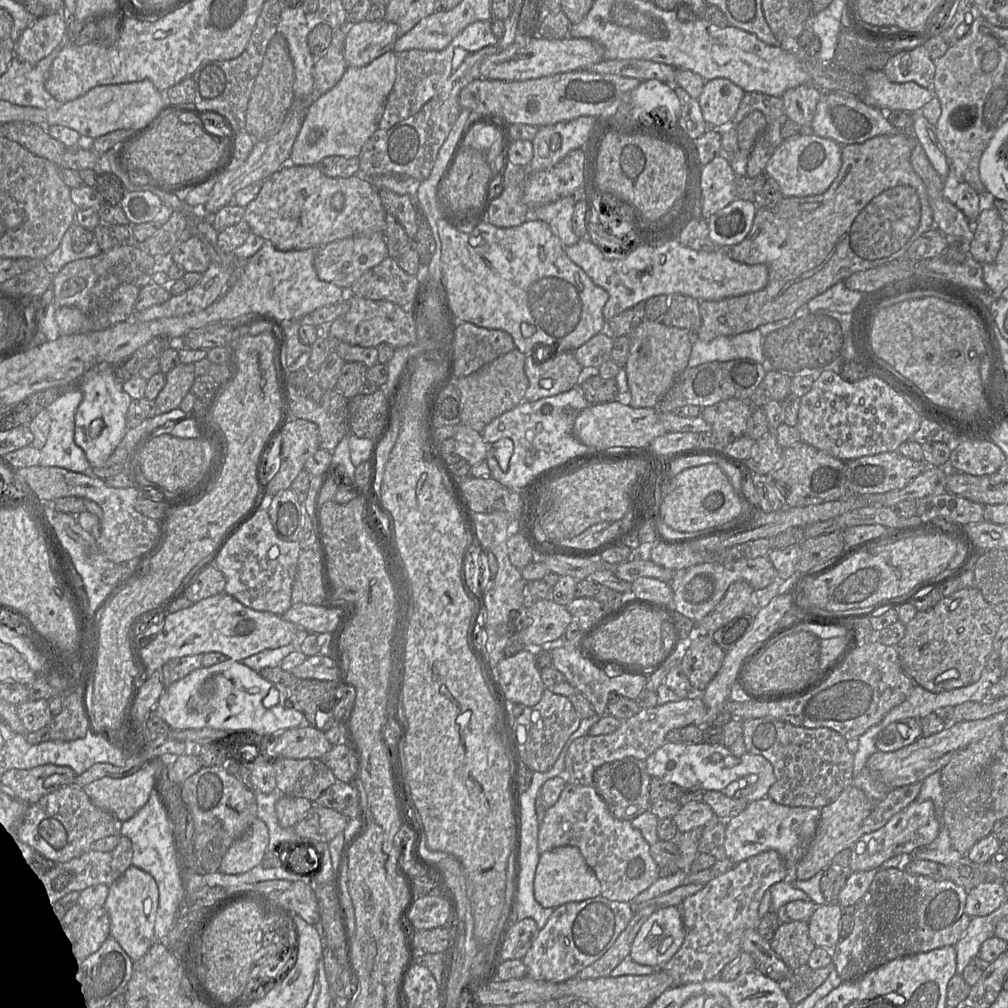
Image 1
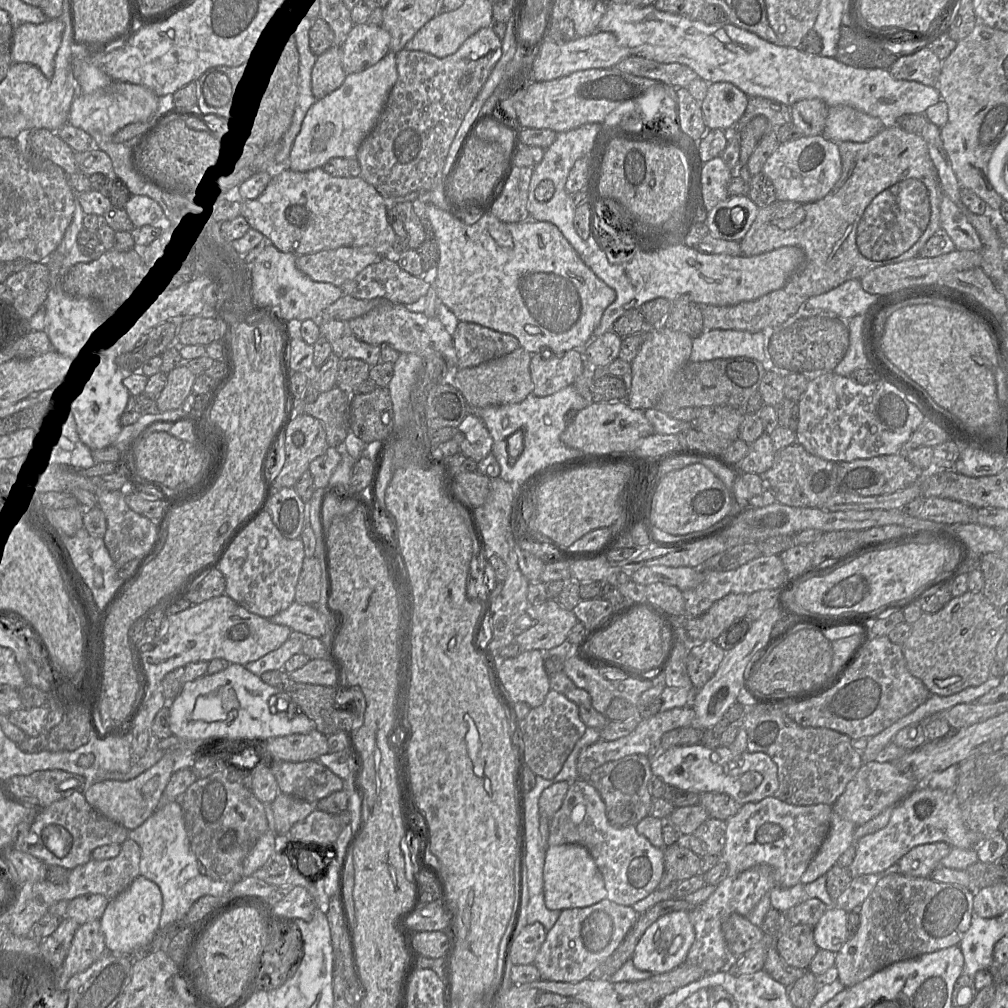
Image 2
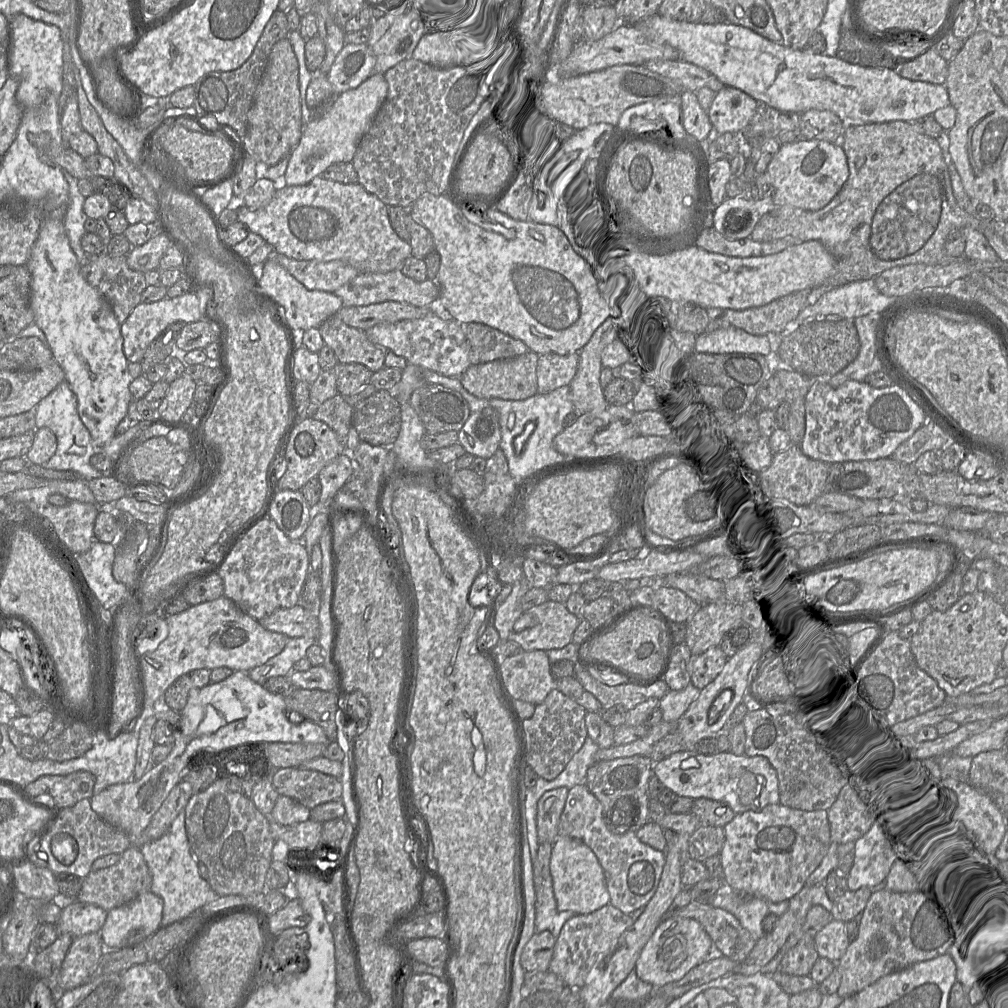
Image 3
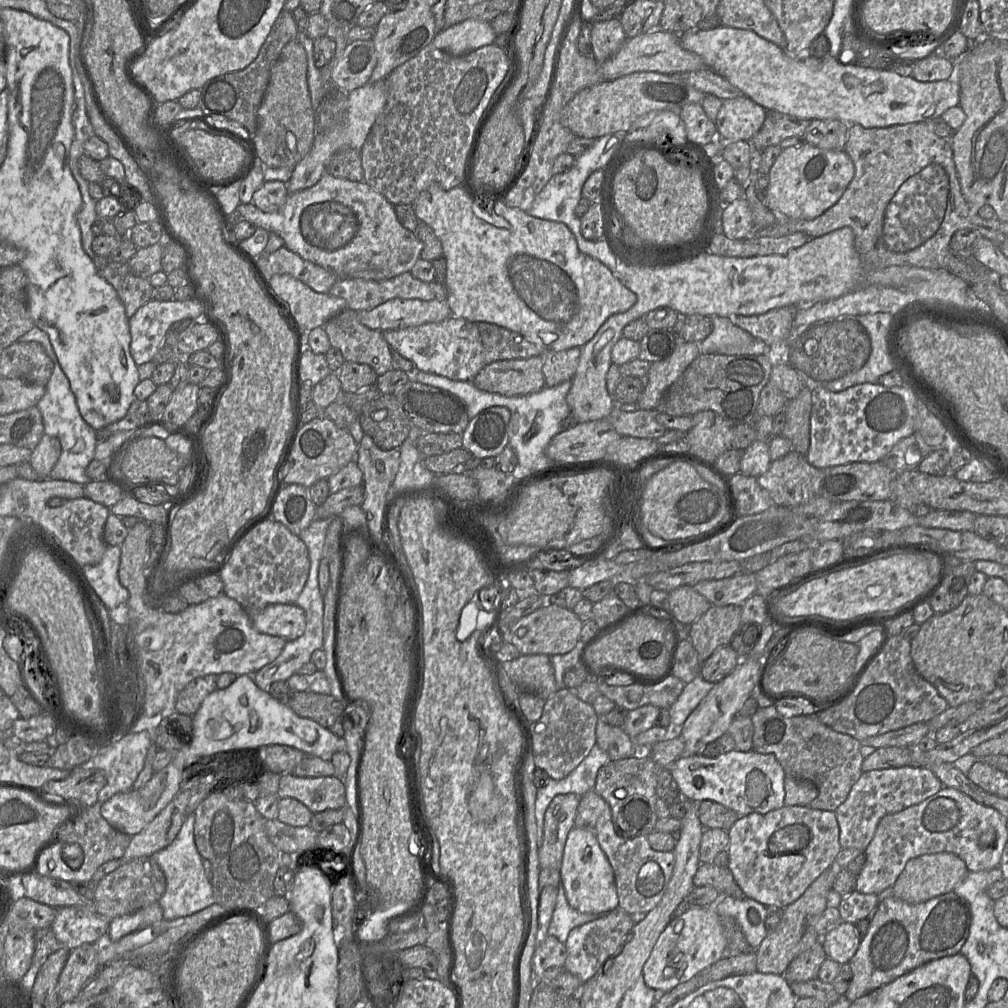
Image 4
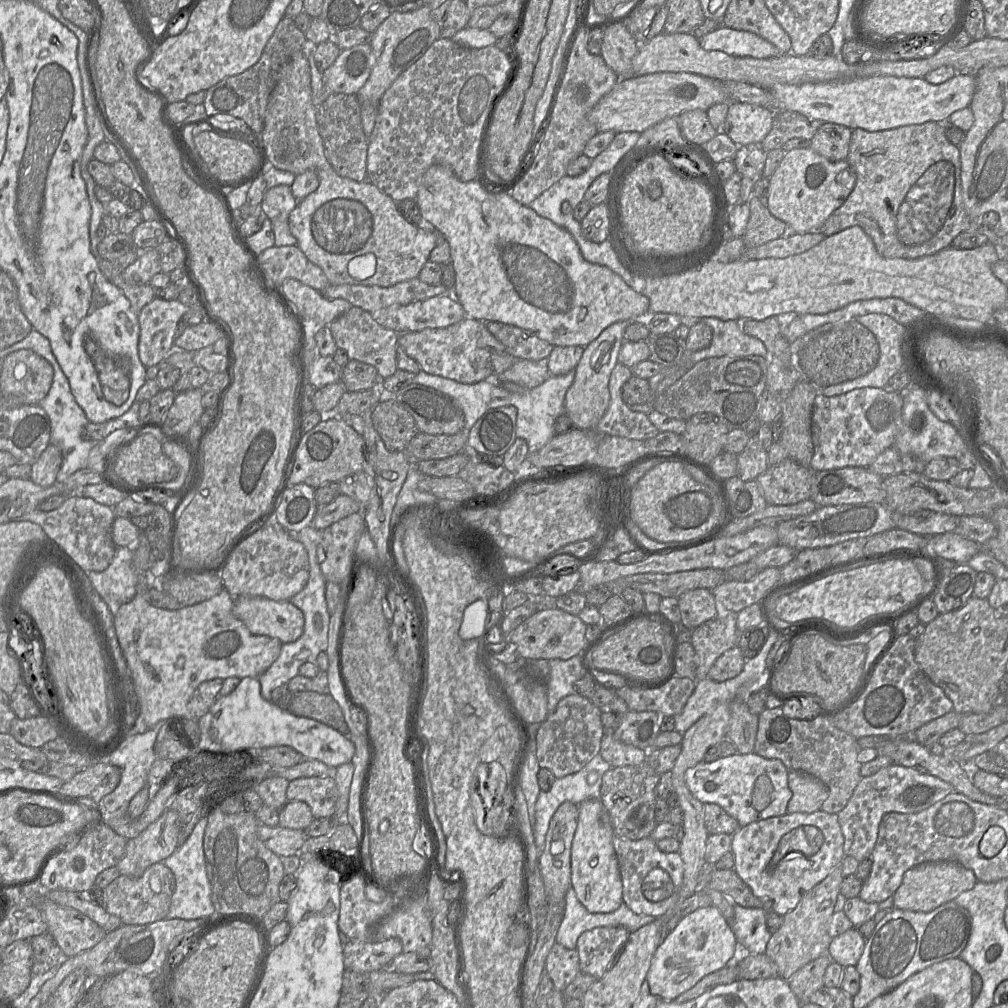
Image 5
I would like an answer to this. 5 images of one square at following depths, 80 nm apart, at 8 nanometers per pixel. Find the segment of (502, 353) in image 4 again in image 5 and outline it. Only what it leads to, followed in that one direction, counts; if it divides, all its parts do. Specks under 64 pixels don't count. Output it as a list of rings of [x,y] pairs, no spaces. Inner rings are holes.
[[[484,322],[487,329],[505,346],[506,351],[522,360],[538,361],[548,358],[553,345],[531,331],[502,322]]]

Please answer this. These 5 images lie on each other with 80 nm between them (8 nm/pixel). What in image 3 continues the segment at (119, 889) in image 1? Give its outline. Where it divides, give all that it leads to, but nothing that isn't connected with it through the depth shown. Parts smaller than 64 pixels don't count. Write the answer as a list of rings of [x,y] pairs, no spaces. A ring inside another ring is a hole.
[[[152,891],[113,908],[98,932],[107,949],[119,949],[128,945],[129,935],[149,937],[161,927],[163,900]]]

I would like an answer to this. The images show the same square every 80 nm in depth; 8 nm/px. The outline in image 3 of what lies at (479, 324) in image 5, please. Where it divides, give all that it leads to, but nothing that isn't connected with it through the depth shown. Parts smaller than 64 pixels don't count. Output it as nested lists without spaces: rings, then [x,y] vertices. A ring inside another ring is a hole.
[[[435,310],[423,318],[377,324],[365,330],[368,339],[404,357],[408,363],[430,369],[447,377],[459,377],[471,365],[470,345],[463,332],[463,325],[449,317],[448,312]]]

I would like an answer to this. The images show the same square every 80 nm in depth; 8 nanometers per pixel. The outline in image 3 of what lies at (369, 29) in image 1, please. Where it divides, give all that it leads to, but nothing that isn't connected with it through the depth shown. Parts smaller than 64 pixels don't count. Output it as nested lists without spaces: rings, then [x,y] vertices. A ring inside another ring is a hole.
[[[345,43],[328,73],[336,93],[359,86],[375,69],[376,57],[367,43]]]

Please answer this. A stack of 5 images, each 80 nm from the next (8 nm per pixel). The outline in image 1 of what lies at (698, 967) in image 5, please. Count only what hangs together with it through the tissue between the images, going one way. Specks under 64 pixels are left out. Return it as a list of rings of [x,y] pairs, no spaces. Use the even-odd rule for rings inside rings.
[[[659,907],[640,928],[630,955],[639,964],[662,969],[680,949],[684,939],[679,907]]]

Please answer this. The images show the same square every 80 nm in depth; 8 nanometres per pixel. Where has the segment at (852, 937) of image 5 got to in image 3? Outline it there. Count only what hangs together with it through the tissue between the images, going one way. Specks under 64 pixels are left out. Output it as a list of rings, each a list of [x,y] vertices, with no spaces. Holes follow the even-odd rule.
[[[833,919],[815,935],[815,943],[821,957],[833,960],[836,964],[845,954],[851,940],[846,932],[846,922]]]

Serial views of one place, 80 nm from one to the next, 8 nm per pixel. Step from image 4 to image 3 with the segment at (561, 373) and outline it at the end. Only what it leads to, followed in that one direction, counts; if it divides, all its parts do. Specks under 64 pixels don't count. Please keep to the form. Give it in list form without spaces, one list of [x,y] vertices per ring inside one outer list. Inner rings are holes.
[[[579,351],[566,355],[556,353],[539,355],[536,367],[538,393],[546,394],[570,384],[577,372],[579,362]]]

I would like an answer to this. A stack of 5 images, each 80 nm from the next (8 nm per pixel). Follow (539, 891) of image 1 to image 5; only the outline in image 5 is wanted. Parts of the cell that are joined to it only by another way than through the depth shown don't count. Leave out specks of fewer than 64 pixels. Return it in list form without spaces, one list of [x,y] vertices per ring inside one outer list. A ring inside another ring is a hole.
[[[600,798],[578,805],[577,828],[571,846],[571,888],[583,906],[592,913],[609,913],[623,902],[623,883],[613,846],[614,829]]]

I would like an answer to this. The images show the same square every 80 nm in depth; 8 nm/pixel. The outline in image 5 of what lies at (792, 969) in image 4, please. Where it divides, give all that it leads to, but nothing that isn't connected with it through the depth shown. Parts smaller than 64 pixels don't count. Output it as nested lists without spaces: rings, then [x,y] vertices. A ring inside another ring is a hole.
[[[828,954],[820,956],[789,978],[788,983],[800,1003],[810,1001],[811,996],[824,986],[824,974],[831,961]]]

